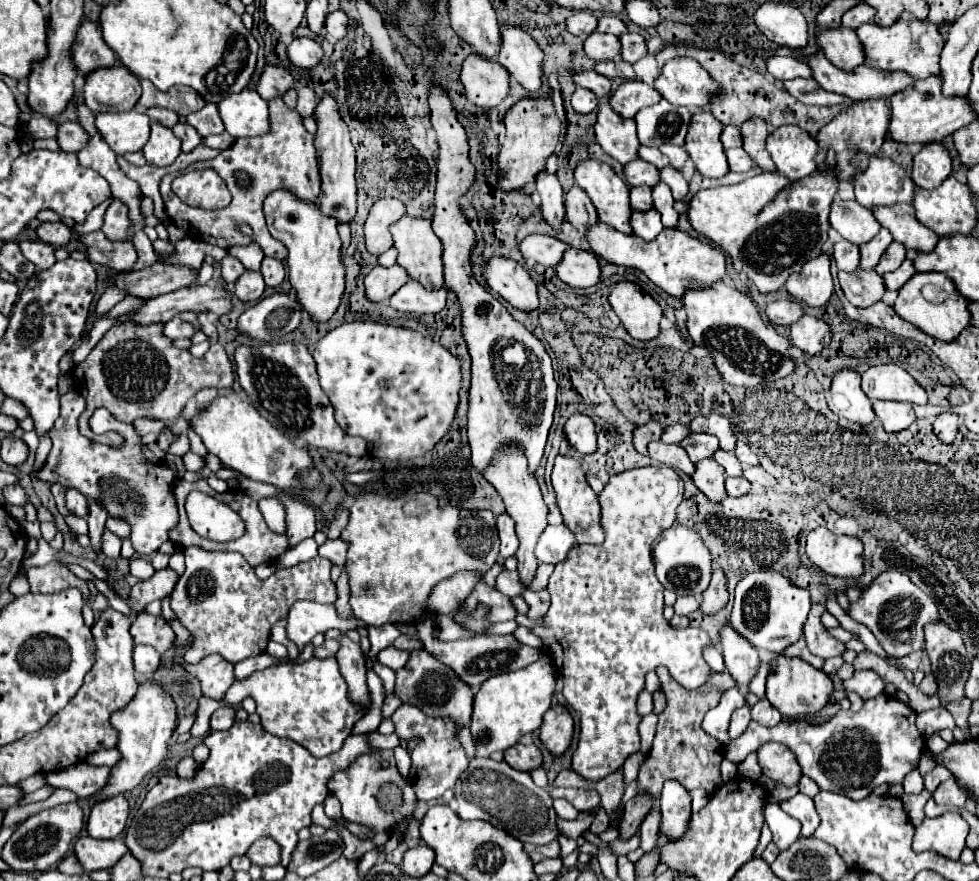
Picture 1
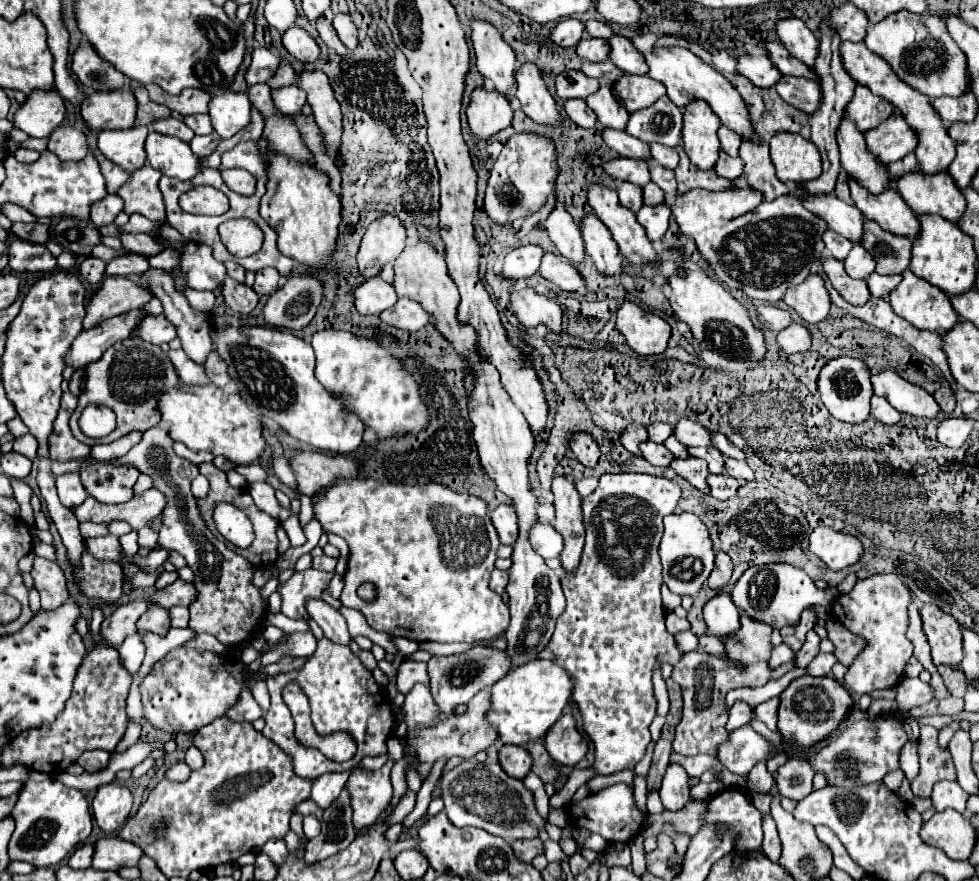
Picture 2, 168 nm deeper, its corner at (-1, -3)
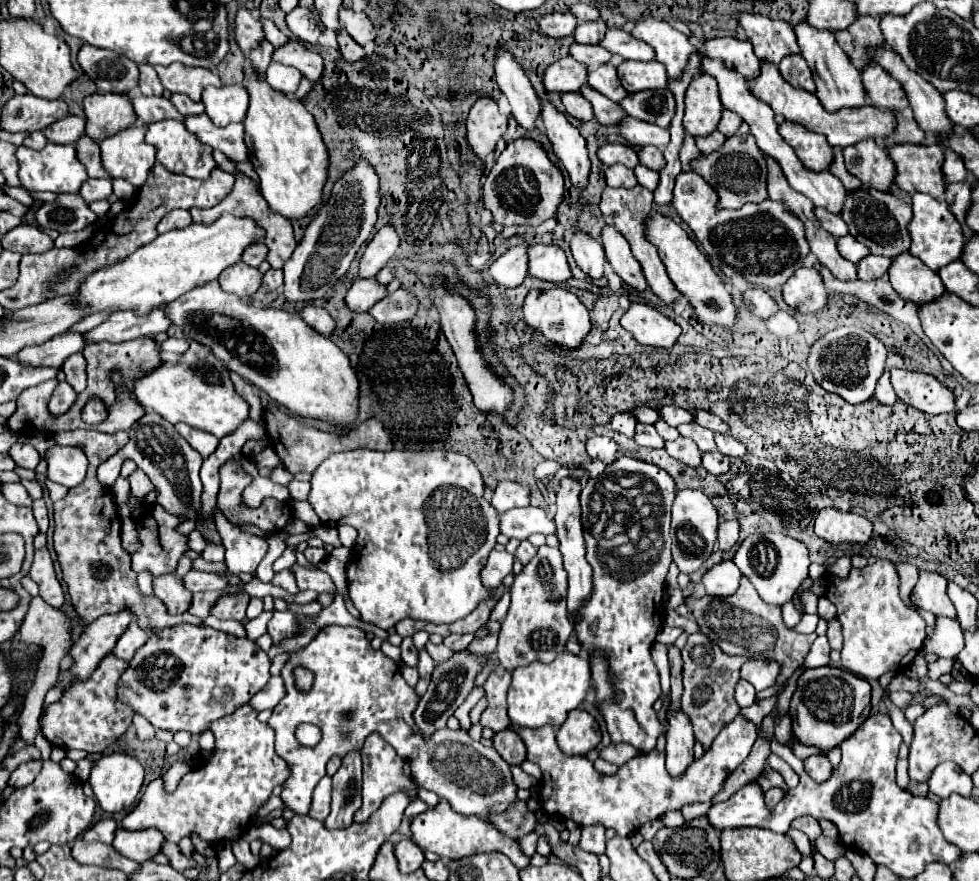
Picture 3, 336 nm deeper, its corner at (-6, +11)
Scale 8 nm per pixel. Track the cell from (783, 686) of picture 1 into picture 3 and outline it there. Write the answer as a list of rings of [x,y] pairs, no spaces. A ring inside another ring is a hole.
[[[817,667],[807,669],[797,683],[789,713],[793,717],[793,735],[799,743],[829,751],[849,739],[871,715],[871,685],[845,669]]]

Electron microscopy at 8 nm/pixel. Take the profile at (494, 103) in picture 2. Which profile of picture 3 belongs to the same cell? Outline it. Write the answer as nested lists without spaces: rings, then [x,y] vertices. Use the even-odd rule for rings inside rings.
[[[481,97],[467,117],[467,143],[471,151],[483,161],[495,151],[497,141],[507,129],[507,115],[503,115],[493,99]]]

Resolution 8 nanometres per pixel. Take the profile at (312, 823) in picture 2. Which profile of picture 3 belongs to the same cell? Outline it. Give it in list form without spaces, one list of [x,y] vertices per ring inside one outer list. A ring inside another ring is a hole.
[[[325,775],[325,777],[319,781],[319,785],[315,787],[309,815],[315,817],[315,819],[325,821],[325,817],[327,817],[329,811],[331,811],[329,805],[331,805],[331,777]]]

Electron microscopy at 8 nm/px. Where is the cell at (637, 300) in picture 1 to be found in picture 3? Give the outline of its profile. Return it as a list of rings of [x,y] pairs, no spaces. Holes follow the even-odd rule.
[[[631,303],[629,311],[621,317],[621,325],[637,343],[655,349],[671,349],[681,335],[681,327],[675,321],[645,303]]]

